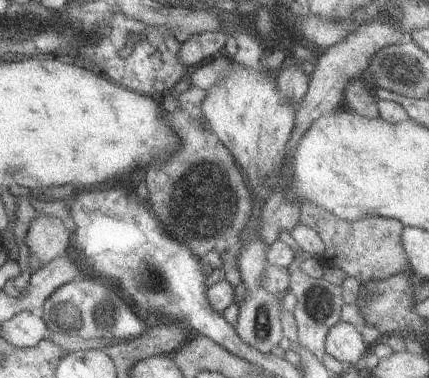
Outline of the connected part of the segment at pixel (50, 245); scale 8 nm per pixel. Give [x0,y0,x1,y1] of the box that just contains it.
[25,214,70,268]

